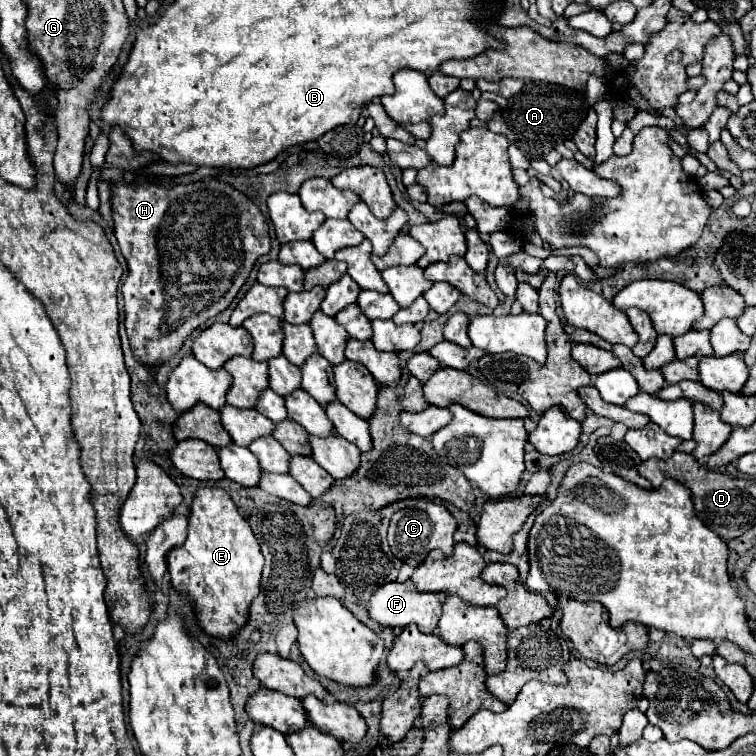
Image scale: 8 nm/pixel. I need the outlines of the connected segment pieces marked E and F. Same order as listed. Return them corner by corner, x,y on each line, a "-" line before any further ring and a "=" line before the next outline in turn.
198,486
190,514
188,536
182,546
168,554
168,572
172,586
190,594
194,602
198,624
204,632
230,638
246,624
250,602
260,592
260,574
264,556
250,530
250,524
238,514
236,504
224,488
=
408,580
404,584
400,582
388,582
384,586
380,586
372,598
370,598
370,606
368,606
368,614
372,620
376,620
382,626
390,626
390,628
404,628
408,624
416,624
420,632
424,634
432,634
436,630
438,618
442,614
442,604
444,604
444,594
432,594
432,592
416,592
414,584

